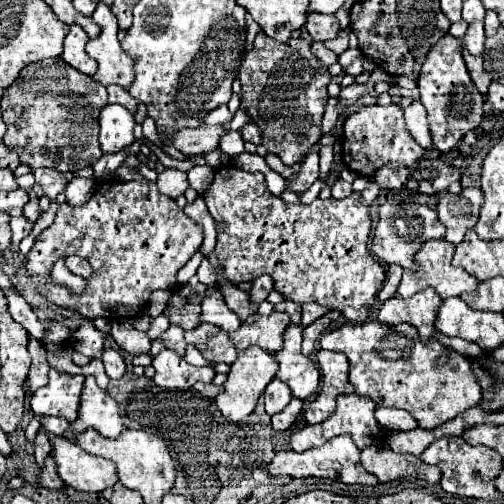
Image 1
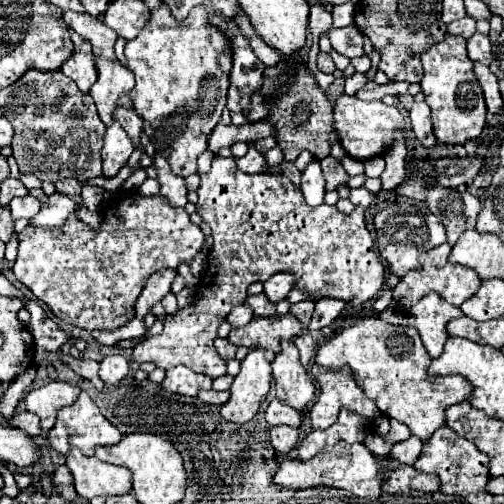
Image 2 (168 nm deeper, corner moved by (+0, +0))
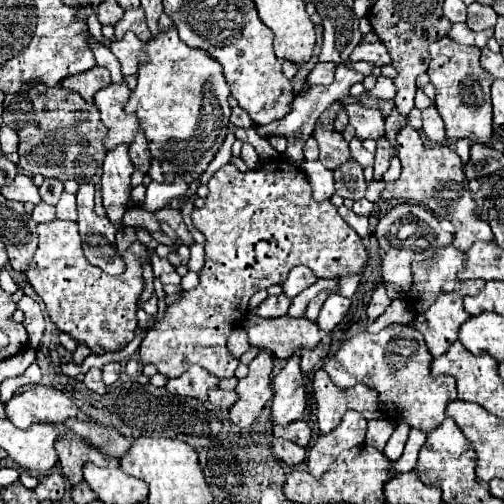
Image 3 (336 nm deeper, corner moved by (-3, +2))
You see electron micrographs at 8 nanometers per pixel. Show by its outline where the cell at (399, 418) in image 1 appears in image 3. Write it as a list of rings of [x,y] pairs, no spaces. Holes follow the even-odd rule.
[[[400,422],[400,424],[396,426],[394,434],[390,436],[390,440],[388,440],[386,448],[384,448],[384,456],[388,456],[388,460],[396,462],[396,460],[402,456],[404,444],[406,444],[406,440],[408,440],[408,432],[410,432],[410,426],[408,426],[406,422]]]

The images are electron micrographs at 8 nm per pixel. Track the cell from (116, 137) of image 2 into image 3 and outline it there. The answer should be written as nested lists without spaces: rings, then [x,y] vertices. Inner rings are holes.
[[[118,146],[116,150],[106,154],[104,160],[104,174],[102,174],[102,198],[104,208],[108,212],[110,222],[122,230],[124,228],[124,212],[128,210],[130,200],[130,176],[134,172],[134,166],[128,158],[128,146]]]

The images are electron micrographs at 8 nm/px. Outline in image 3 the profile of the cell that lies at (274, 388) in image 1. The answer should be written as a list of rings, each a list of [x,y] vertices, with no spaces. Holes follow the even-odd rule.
[[[298,420],[294,424],[288,424],[286,428],[274,428],[274,436],[284,438],[284,440],[290,440],[290,442],[306,448],[310,444],[312,430],[308,428],[308,424],[304,424],[302,420]]]

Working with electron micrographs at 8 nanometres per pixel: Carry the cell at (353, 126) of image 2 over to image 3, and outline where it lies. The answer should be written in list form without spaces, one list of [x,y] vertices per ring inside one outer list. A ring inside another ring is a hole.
[[[348,104],[344,110],[350,116],[350,124],[356,128],[356,138],[378,140],[384,136],[384,118],[380,110],[364,108],[360,104]]]

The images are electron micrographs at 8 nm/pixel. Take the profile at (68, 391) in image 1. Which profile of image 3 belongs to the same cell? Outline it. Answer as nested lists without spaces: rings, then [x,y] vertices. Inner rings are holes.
[[[30,386],[4,404],[8,420],[16,428],[30,428],[34,422],[64,422],[78,414],[76,404],[52,386]]]

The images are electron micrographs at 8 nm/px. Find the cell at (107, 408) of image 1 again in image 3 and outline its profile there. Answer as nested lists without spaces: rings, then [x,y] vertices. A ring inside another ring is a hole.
[[[68,432],[66,436],[58,438],[56,452],[60,456],[62,472],[70,480],[72,486],[78,486],[82,482],[82,466],[86,462],[92,462],[98,466],[108,464],[108,460],[104,456],[100,456],[102,452],[98,452],[96,448],[90,448],[84,440],[78,440],[78,436],[74,436],[74,432]]]

